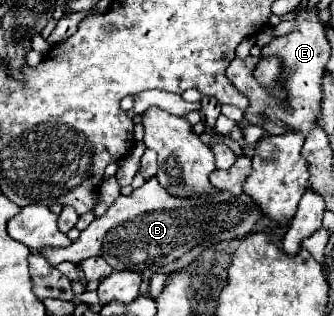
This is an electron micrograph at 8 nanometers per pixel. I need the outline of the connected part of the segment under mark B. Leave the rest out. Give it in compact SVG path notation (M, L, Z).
M157 176L149 178L141 188L133 190L129 196L119 196L103 218L95 218L75 240L65 248L45 246L37 250L51 266L61 262L81 262L85 258L101 256L113 270L133 270L137 274L155 272L183 254L187 254L193 246L205 242L225 242L225 240L241 240L251 234L255 222L263 218L255 200L249 194L233 196L225 190L217 190L213 194L197 194L197 196L173 196L159 182Z

